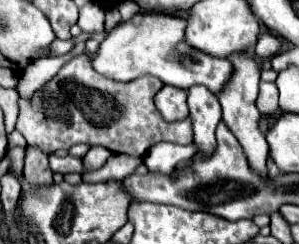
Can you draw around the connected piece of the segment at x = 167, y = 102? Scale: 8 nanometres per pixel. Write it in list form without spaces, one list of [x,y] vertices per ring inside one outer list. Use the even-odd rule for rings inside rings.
[[[165,85],[157,95],[155,95],[155,107],[159,109],[161,117],[167,123],[175,123],[175,121],[183,121],[187,117],[187,91],[179,89],[179,87],[171,87]]]

